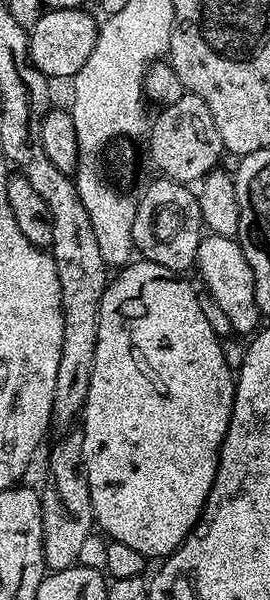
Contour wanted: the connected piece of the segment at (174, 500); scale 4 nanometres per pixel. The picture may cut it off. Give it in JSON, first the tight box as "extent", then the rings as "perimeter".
{"extent":[80,258,236,558],"perimeter":[[[141,258],[126,264],[117,274],[119,276],[115,280],[113,277],[107,283],[106,289],[102,291],[102,299],[98,301],[96,358],[92,366],[92,382],[88,386],[86,406],[82,409],[80,417],[84,470],[97,527],[103,528],[113,543],[132,546],[132,550],[136,550],[141,556],[165,558],[171,556],[186,541],[187,534],[202,517],[202,509],[206,506],[212,482],[218,473],[218,452],[222,448],[230,425],[230,415],[234,413],[236,376],[232,371],[232,364],[230,368],[225,354],[222,353],[223,341],[214,333],[212,326],[208,326],[208,318],[204,318],[202,313],[202,300],[194,293],[193,286],[186,278],[156,262]]]}

